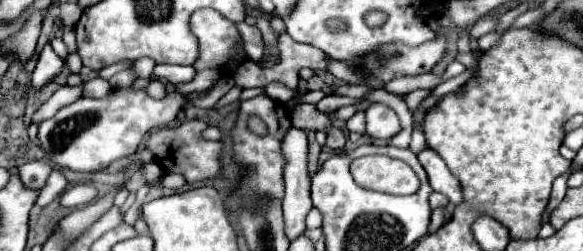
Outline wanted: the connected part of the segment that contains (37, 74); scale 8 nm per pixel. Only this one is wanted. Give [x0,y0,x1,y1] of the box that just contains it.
[30,44,64,90]

